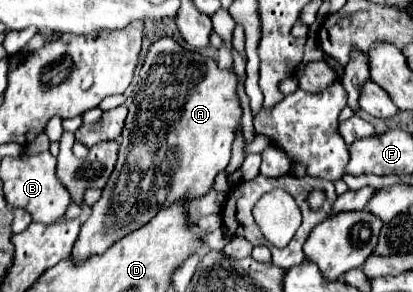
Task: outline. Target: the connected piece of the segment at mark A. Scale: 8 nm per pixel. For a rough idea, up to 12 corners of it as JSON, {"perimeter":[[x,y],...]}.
{"perimeter":[[148,47],[116,167],[74,259],[230,163],[238,75]]}

